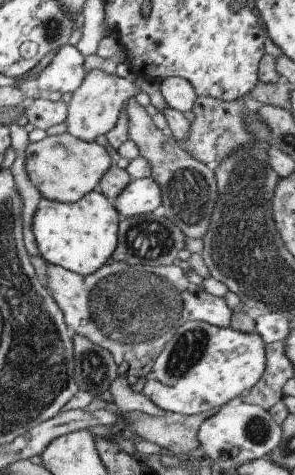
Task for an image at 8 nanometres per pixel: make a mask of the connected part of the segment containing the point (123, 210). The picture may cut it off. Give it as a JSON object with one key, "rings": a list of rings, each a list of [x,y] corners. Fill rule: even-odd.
{"rings":[[[151,177],[131,179],[111,202],[119,218],[158,212],[160,203],[160,186]]]}

